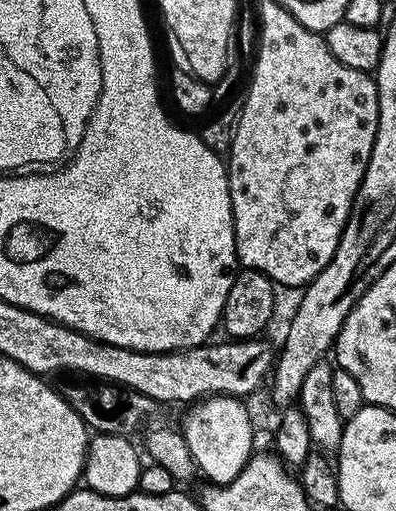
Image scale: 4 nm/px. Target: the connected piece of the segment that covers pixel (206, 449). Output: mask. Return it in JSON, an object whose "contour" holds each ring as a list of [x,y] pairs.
{"contour":[[[210,396],[201,404],[195,405],[195,410],[186,418],[184,435],[188,452],[194,457],[197,469],[202,474],[206,473],[211,483],[219,486],[226,486],[236,480],[255,449],[254,426],[250,423],[249,412],[241,404],[243,403],[237,397]]]}

